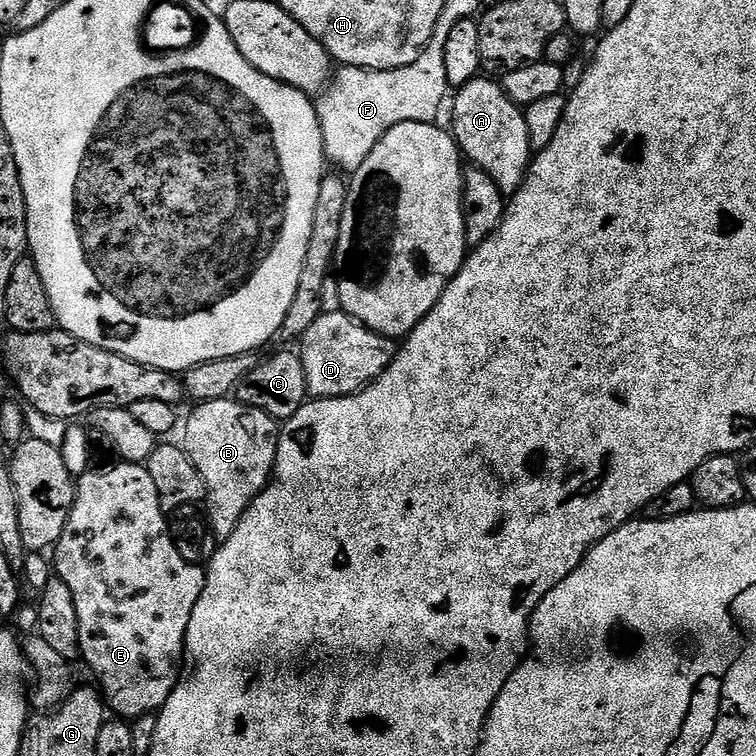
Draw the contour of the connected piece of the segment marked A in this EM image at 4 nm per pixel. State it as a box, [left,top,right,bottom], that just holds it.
[450,78,534,198]

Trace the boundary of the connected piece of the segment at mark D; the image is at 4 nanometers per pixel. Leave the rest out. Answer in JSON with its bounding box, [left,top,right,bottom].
[298,310,397,400]

